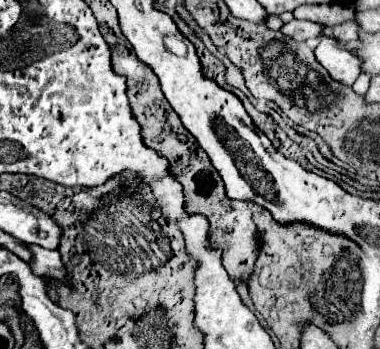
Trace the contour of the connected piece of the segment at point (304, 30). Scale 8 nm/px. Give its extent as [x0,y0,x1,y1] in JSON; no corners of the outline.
[281,19,325,41]

